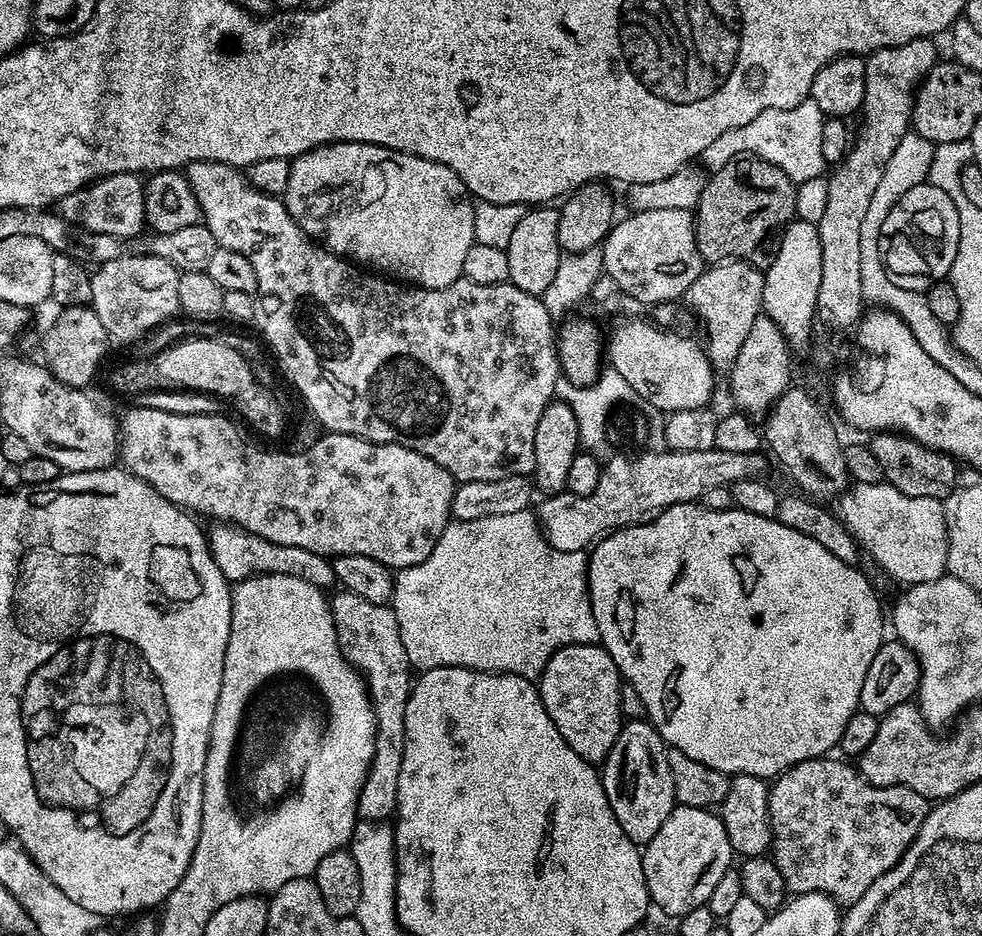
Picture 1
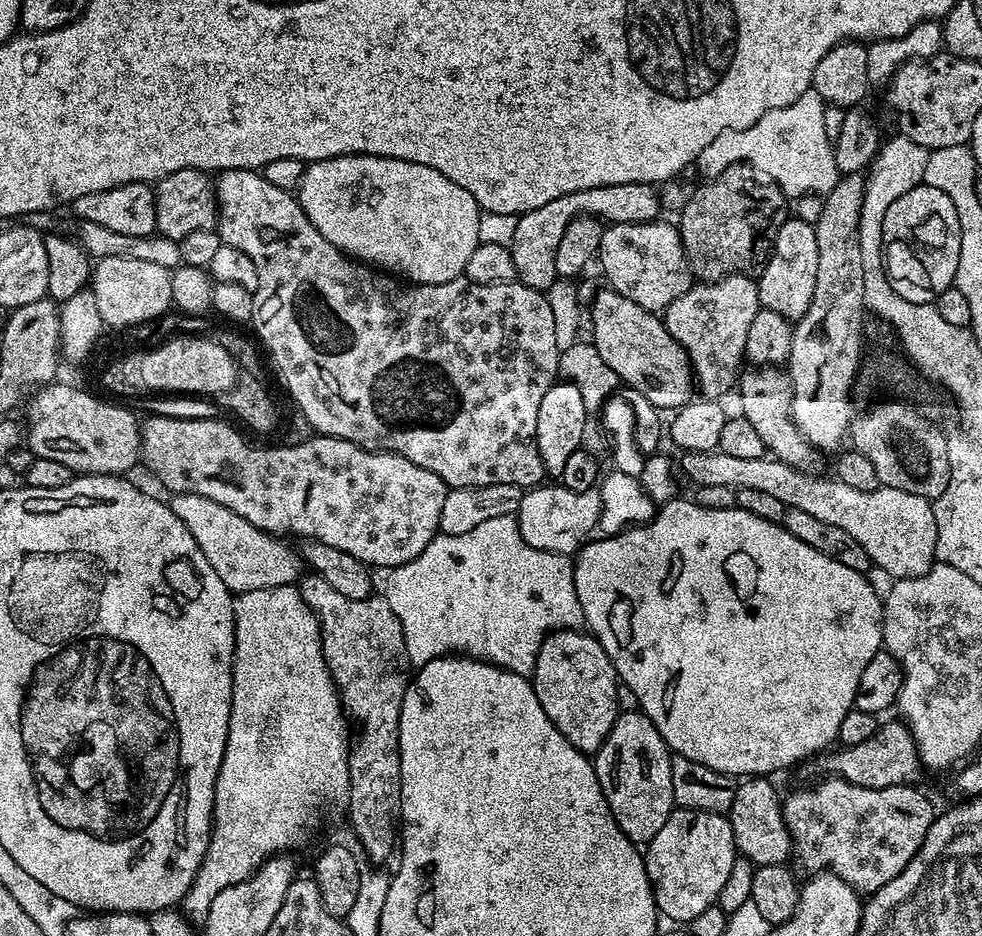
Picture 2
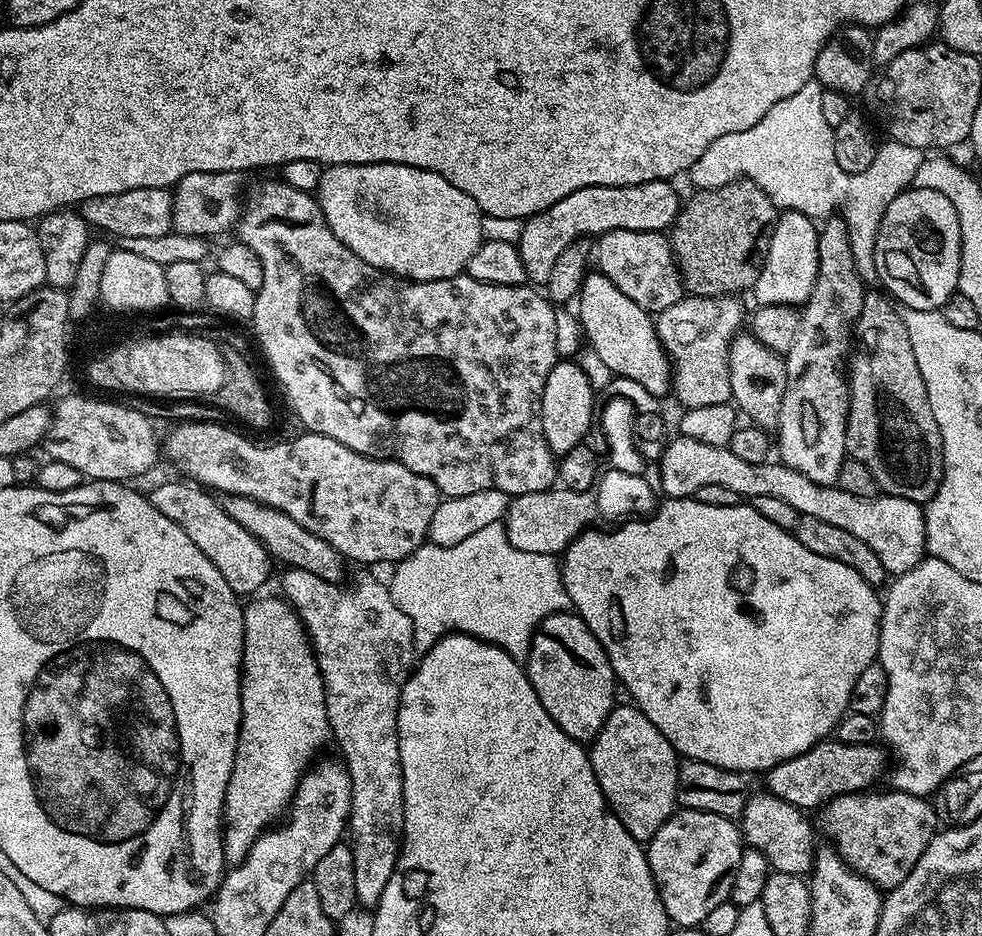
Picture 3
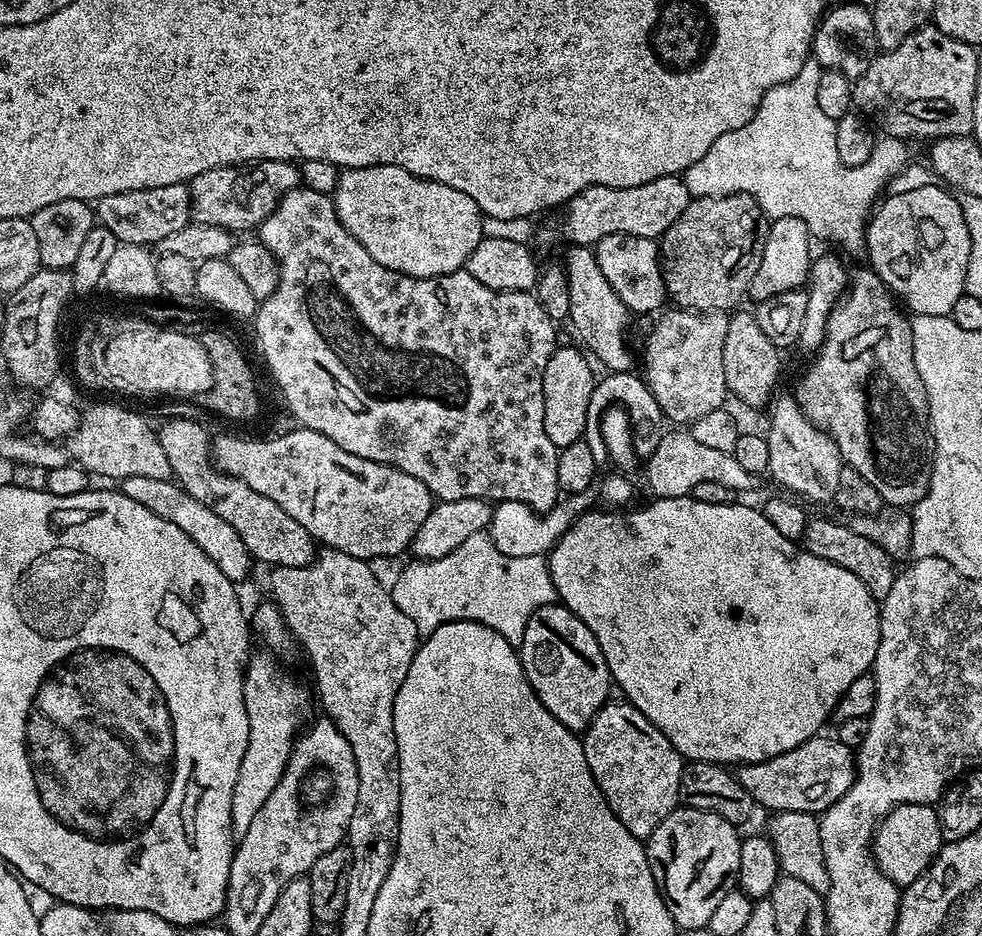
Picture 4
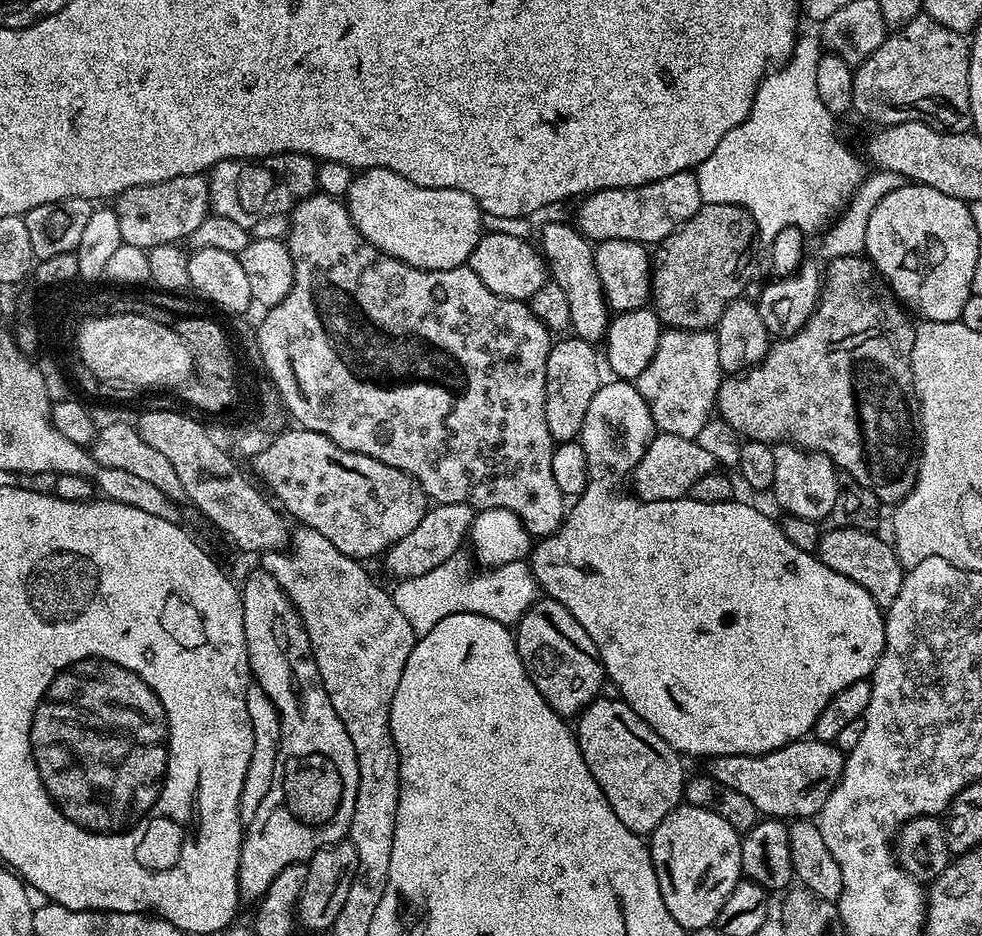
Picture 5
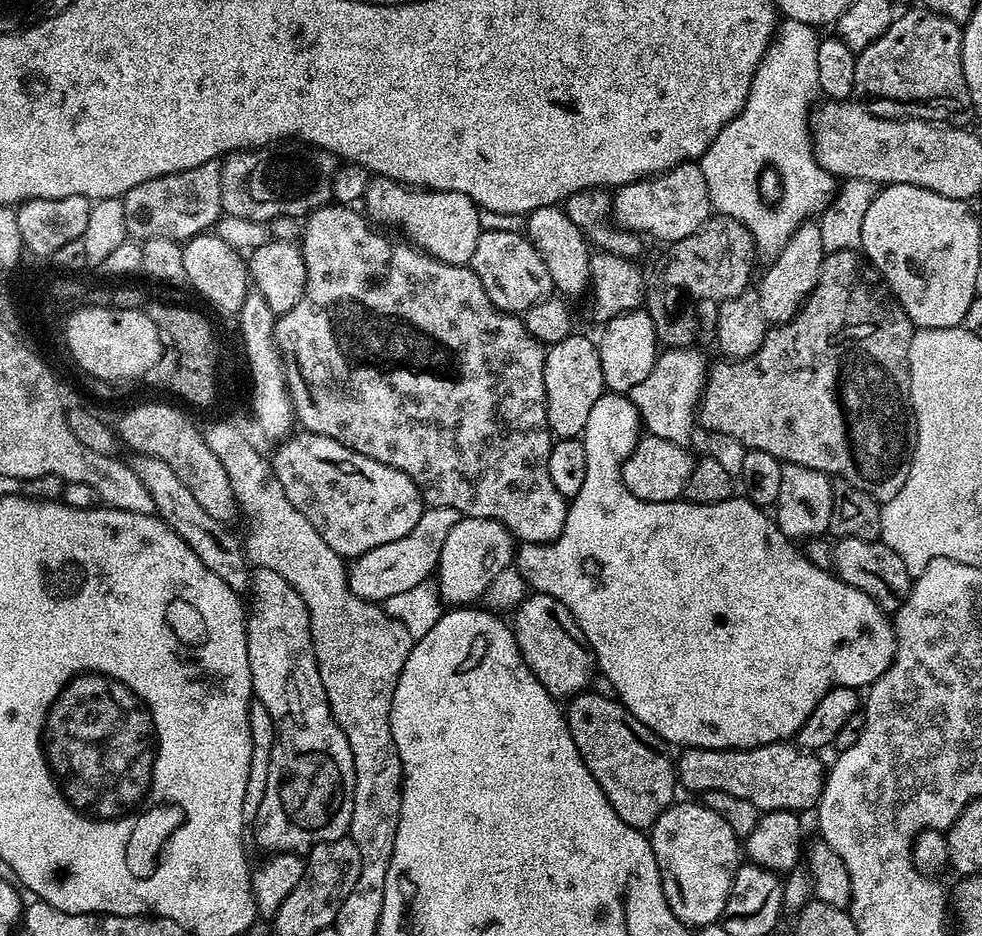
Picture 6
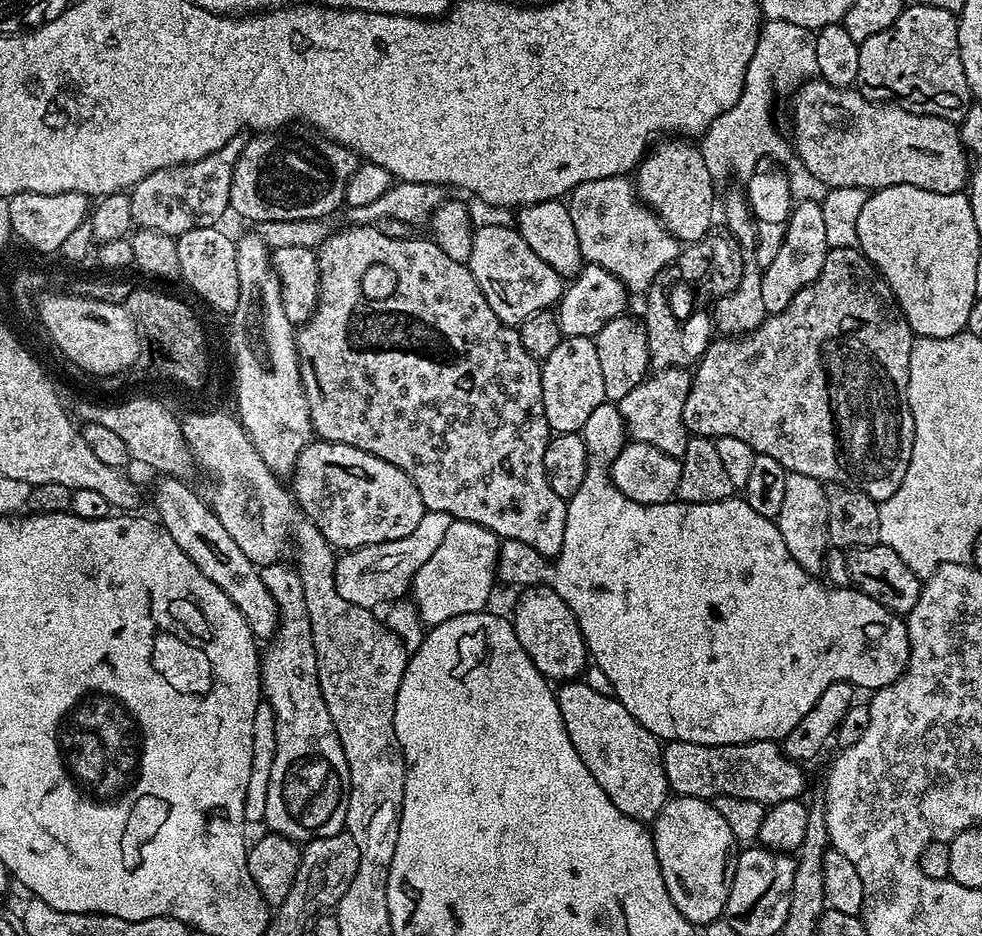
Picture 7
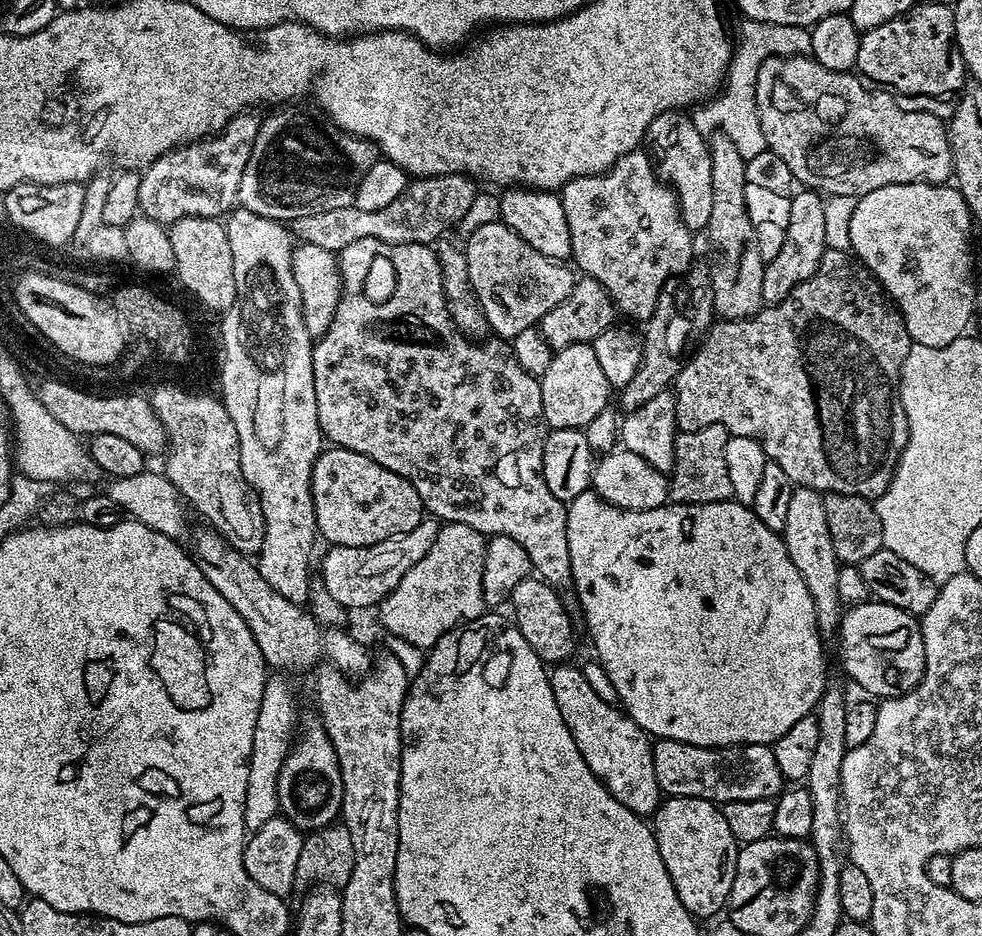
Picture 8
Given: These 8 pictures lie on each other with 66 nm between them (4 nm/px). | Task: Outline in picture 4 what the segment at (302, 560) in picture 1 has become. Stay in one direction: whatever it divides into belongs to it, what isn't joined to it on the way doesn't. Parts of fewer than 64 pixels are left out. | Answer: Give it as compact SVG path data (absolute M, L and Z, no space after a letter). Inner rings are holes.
M135 476L119 481L118 488L126 494L126 498L134 498L134 502L146 506L146 510L166 518L166 522L174 522L174 526L178 526L182 534L189 536L194 546L198 546L198 550L202 550L202 554L206 554L206 558L210 558L210 562L214 562L214 566L218 566L218 570L222 570L226 578L234 582L241 582L240 580L247 578L250 557L242 538L238 538L238 534L234 531L234 526L218 518L218 514L214 514L210 506L202 506L198 498L190 498L190 494L186 494L184 487L176 483L175 479Z

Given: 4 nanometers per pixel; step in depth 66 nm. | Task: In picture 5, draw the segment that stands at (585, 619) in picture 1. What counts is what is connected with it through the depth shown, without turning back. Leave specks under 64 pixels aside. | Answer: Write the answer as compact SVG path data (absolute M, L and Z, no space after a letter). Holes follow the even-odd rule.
M452 556L442 562L442 566L434 566L434 570L418 574L418 578L399 581L396 588L391 589L394 606L402 610L406 622L410 622L417 637L434 630L434 626L438 626L442 618L463 612L482 614L486 618L494 618L494 622L515 626L526 614L528 607L536 603L538 585L531 567L525 561L506 562L506 566L480 570L477 576L468 576L469 557L465 556Z

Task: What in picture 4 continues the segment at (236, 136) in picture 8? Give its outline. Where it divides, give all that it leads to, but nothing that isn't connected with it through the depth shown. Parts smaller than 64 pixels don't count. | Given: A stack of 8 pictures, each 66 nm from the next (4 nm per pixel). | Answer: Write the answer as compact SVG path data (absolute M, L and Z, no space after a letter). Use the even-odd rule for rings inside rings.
M188 184L174 186L154 186L146 190L130 190L122 194L110 194L95 201L94 216L99 227L110 230L114 238L122 244L142 244L154 246L162 238L182 230L192 220L192 199L188 193Z

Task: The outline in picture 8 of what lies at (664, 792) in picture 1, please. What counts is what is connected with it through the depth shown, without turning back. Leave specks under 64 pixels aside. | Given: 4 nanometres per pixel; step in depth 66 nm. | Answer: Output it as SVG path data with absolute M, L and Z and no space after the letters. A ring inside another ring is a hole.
M560 662L548 673L550 690L554 690L554 702L562 710L562 722L578 746L578 754L590 766L590 770L603 782L606 790L634 814L651 817L662 803L662 793L658 778L654 778L654 760L652 758L653 741L648 733L621 710L610 702L602 702L598 694L586 682L583 667L575 668L572 662Z

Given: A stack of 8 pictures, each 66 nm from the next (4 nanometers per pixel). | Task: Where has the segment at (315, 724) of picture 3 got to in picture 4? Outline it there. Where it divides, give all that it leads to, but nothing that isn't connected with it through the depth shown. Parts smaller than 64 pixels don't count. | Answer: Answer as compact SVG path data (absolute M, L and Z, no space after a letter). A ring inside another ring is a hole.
M253 655L244 669L244 701L250 718L250 742L246 746L246 754L242 754L242 766L238 770L232 799L232 831L236 834L250 830L254 814L258 814L262 802L270 798L270 790L278 786L301 727L300 711L304 708L304 696L290 677L283 676L276 669L275 662L271 660L273 657L268 656Z

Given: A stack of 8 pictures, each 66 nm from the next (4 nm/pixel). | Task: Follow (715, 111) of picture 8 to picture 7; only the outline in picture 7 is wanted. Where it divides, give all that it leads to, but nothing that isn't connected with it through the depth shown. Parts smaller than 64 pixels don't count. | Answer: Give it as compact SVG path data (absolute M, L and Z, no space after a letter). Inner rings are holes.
M765 19L761 23L760 37L750 64L746 66L740 97L734 102L734 106L730 106L730 110L712 120L698 144L706 162L706 170L710 170L713 180L723 182L731 168L736 172L747 173L755 169L756 163L764 157L780 157L787 152L789 155L789 141L780 137L780 132L768 113L768 99L775 88L795 90L813 79L817 73L818 50L816 32L813 29L794 26L794 22L781 20Z

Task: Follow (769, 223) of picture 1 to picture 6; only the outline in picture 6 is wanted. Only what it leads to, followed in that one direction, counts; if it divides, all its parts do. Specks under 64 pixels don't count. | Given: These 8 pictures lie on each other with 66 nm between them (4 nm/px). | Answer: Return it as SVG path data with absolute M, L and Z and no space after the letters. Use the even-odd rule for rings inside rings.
M716 214L694 234L673 241L667 248L668 252L647 277L644 308L653 319L663 345L690 346L696 342L699 332L715 327L722 302L749 289L752 266L756 263L755 244L740 220ZM680 293L690 296L695 309L688 308L675 317L668 302L676 301Z

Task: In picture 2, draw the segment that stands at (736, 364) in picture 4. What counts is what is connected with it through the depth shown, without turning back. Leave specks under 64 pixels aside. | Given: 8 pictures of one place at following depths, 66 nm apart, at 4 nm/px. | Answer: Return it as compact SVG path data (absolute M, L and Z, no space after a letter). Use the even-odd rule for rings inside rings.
M752 366L741 371L738 377L738 393L742 415L754 426L761 436L765 449L775 459L786 462L800 472L815 473L822 453L798 430L792 417L792 380L780 366ZM749 371L749 372L748 372Z

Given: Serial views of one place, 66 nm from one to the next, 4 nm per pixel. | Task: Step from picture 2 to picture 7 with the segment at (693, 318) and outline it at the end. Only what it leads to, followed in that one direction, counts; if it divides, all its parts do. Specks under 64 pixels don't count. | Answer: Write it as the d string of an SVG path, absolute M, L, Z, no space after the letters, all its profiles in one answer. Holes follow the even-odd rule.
M687 367L653 371L619 400L618 407L627 428L627 435L632 440L654 446L671 456L683 456L690 434L684 425L682 406L686 406L686 394L690 392L691 385L692 377Z

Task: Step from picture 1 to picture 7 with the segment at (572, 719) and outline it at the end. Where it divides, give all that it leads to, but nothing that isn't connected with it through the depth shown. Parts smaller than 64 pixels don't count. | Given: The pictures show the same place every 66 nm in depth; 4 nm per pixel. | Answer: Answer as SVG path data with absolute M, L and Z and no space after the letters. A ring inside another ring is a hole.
M533 584L521 592L524 593L517 598L516 609L510 613L510 619L518 634L518 642L522 642L522 650L530 654L530 662L538 666L549 682L575 681L589 667L590 657L570 606L566 606L566 602L562 602L562 598L558 598L547 584Z

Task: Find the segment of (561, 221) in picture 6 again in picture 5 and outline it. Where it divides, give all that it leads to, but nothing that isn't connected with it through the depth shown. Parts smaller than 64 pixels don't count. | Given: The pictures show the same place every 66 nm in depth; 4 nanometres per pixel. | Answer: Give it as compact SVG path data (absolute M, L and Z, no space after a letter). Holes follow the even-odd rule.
M568 224L546 225L540 232L538 248L544 257L549 277L566 294L567 305L570 306L571 331L579 339L600 342L605 339L605 332L609 326L610 309L604 301L602 282L598 278L598 266L594 262L594 248L579 228Z

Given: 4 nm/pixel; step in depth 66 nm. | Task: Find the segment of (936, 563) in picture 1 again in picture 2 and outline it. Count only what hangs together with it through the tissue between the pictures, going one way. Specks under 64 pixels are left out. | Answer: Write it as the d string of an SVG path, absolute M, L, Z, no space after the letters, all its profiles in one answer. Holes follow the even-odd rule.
M684 452L679 467L692 475L696 486L730 486L739 489L749 487L762 490L778 498L785 509L797 508L805 514L814 514L821 522L830 522L856 539L866 550L873 565L881 568L893 581L918 578L937 563L936 543L938 526L932 509L933 501L918 494L906 494L906 490L894 490L881 486L878 490L854 490L846 482L829 478L815 480L815 475L791 468L786 462L765 454L758 458L734 458L721 452Z

